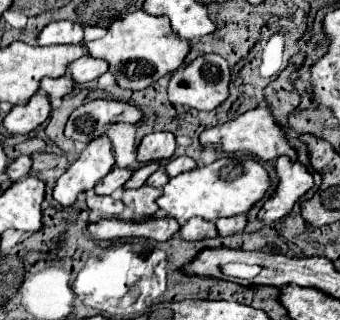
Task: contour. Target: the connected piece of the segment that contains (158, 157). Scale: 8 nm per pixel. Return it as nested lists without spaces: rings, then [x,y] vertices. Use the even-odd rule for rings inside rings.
[[[150,133],[142,139],[142,143],[136,149],[136,159],[140,163],[150,163],[150,161],[162,161],[170,159],[174,155],[176,141],[172,133]]]

